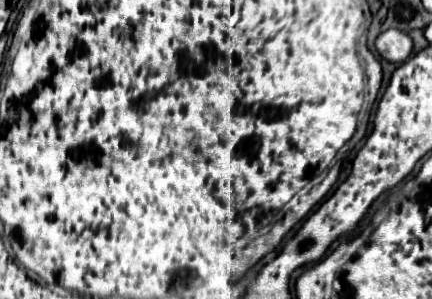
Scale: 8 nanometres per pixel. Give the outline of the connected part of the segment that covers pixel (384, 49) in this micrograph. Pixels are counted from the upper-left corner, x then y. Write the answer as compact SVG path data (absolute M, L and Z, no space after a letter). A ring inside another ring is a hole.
M388 29L376 39L376 49L382 59L402 63L406 61L414 51L414 41L406 31L400 29Z

